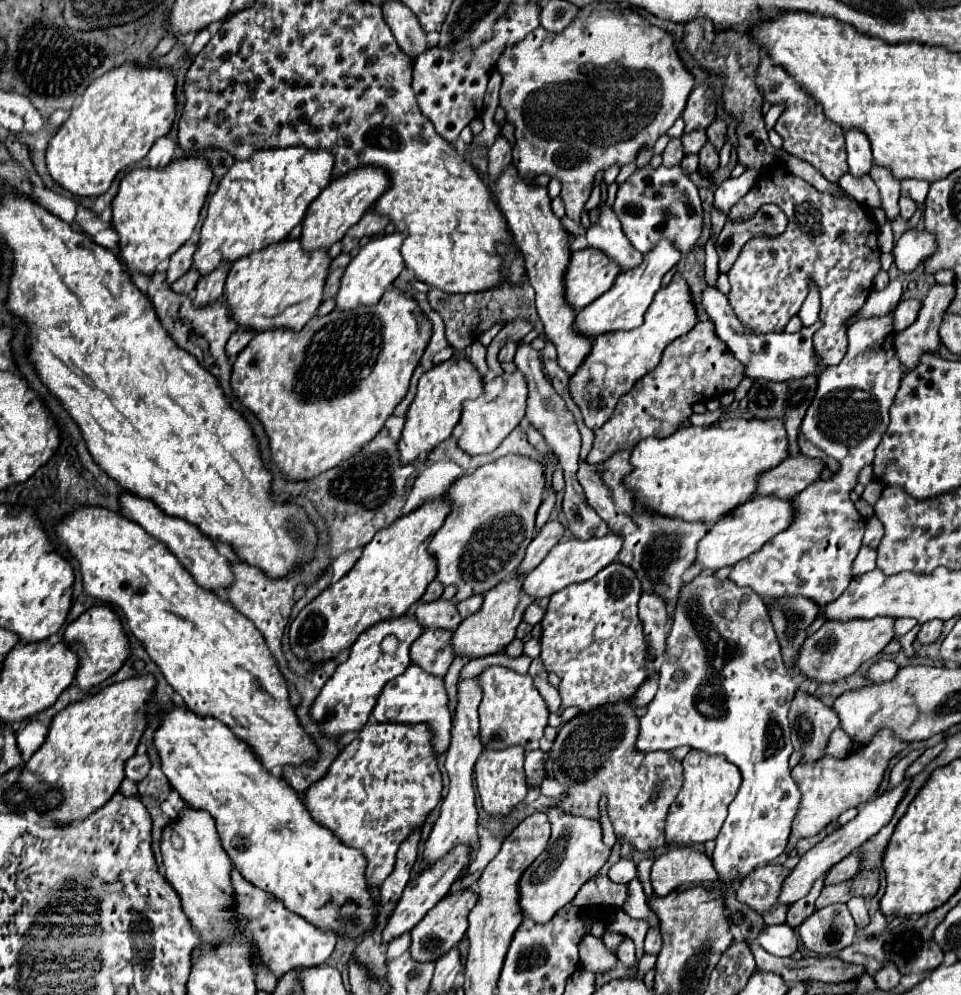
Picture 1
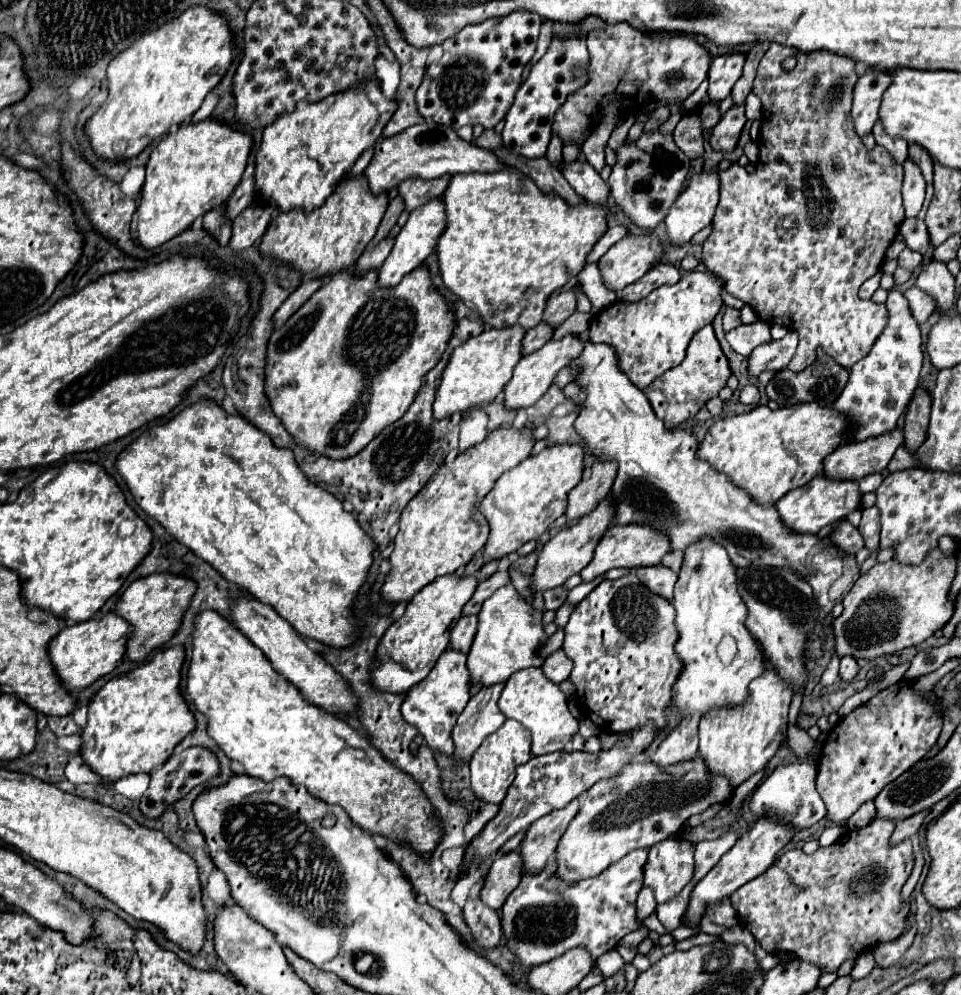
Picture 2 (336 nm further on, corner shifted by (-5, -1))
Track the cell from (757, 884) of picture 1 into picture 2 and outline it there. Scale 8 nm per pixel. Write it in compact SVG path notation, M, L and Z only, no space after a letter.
M874 820L866 828L842 836L832 846L818 848L814 854L806 854L800 848L788 850L764 874L746 882L744 888L730 896L740 924L752 932L762 950L794 952L800 960L818 964L826 972L836 972L846 960L854 962L862 952L880 942L896 940L908 922L910 904L902 898L902 886L914 868L914 854L910 840L890 846L894 824L894 820Z

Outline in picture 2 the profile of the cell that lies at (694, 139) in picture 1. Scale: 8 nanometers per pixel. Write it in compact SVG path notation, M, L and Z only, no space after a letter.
M712 100L712 102L708 102L706 106L702 106L700 108L700 116L702 116L702 126L704 128L714 128L716 124L718 124L718 120L720 120L720 110L718 110L718 102L716 100Z

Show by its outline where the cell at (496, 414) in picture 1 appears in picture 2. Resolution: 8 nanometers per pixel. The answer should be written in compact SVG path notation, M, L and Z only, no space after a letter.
M568 334L562 340L550 340L546 342L538 352L530 352L530 356L522 356L520 362L514 368L512 380L506 384L504 388L504 404L512 410L520 410L520 408L528 408L532 404L536 404L540 400L540 396L552 386L554 376L570 364L570 360L574 360L574 356L580 356L584 348L582 338Z

